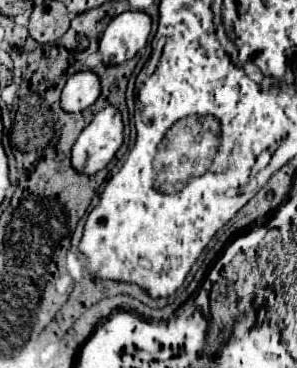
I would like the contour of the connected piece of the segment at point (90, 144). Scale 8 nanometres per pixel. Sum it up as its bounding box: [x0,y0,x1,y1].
[72,106,124,174]

